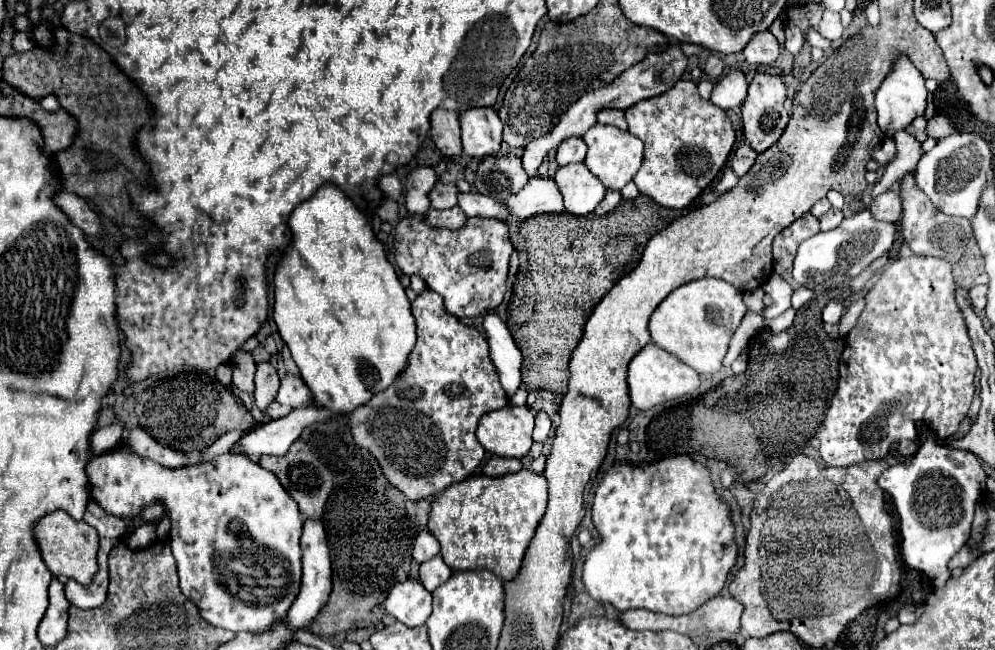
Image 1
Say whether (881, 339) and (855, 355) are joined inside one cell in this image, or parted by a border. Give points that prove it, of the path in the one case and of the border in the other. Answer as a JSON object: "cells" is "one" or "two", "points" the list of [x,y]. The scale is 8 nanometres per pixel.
{"cells":"one","points":[[863,353]]}

